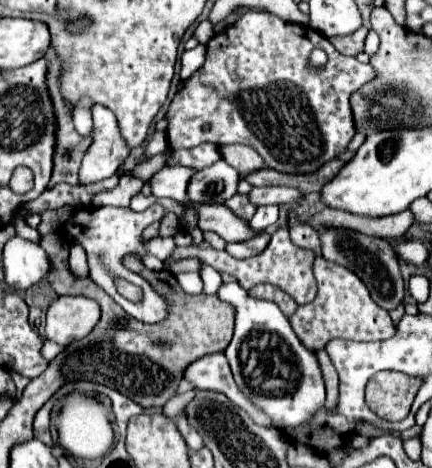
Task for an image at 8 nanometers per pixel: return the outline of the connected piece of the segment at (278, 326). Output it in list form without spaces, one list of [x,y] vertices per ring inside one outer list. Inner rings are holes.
[[[236,281],[224,283],[222,289],[218,289],[218,297],[236,307],[236,329],[224,355],[240,391],[274,421],[276,429],[298,427],[310,421],[310,417],[324,407],[326,399],[316,355],[298,341],[286,315],[272,301],[250,297]]]

